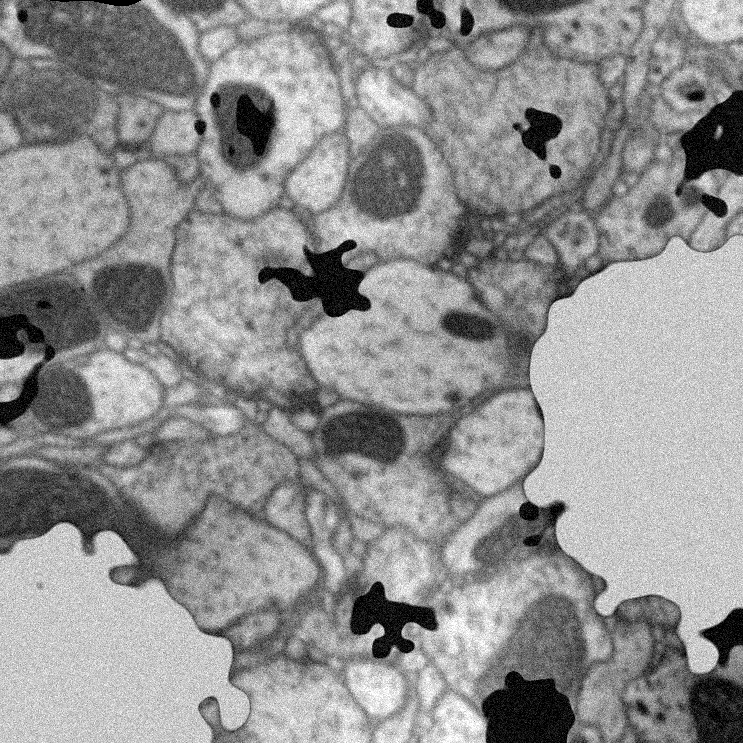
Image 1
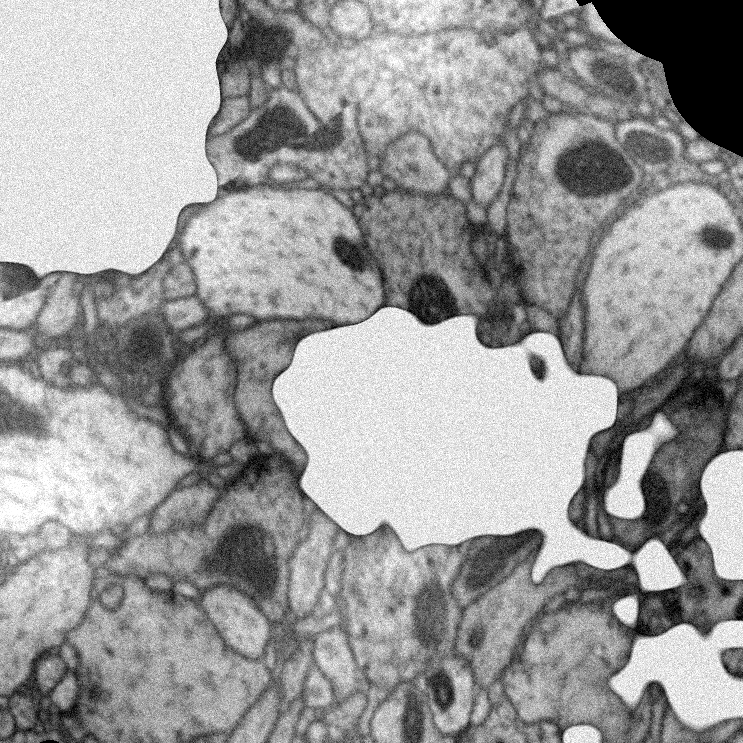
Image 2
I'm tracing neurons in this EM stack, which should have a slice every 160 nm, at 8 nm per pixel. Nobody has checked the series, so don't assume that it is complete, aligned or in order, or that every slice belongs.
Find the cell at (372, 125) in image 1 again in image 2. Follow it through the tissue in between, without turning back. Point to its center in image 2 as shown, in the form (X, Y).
(233, 111)

